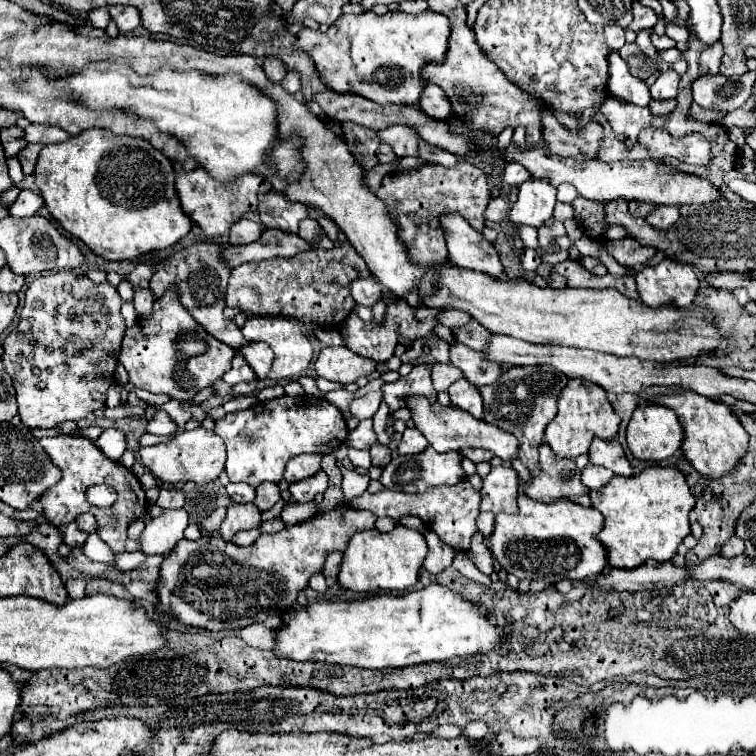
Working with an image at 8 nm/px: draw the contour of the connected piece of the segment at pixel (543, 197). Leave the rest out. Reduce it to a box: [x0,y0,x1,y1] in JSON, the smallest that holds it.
[510,179,556,227]

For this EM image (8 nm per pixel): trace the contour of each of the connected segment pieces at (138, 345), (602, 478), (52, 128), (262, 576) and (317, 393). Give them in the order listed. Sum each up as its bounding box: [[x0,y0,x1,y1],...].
[[120,289,234,401],[582,463,612,489],[26,125,70,143],[158,503,376,633],[298,375,324,397]]

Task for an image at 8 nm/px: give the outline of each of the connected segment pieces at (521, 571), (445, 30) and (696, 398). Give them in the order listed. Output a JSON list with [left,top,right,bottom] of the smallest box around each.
[[490,495,608,583],[296,9,450,105],[656,391,750,479]]

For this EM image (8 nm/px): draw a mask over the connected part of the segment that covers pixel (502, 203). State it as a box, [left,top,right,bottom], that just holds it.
[486,195,510,223]

